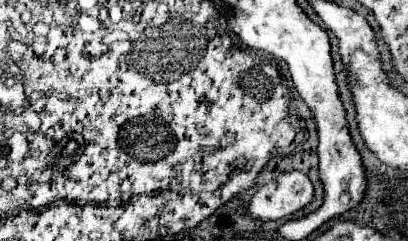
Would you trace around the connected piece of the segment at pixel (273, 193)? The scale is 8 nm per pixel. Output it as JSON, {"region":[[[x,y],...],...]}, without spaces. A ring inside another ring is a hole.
{"region":[[[282,172],[278,182],[272,180],[258,188],[250,202],[250,214],[260,220],[280,220],[306,208],[312,198],[314,186],[306,174]]]}

